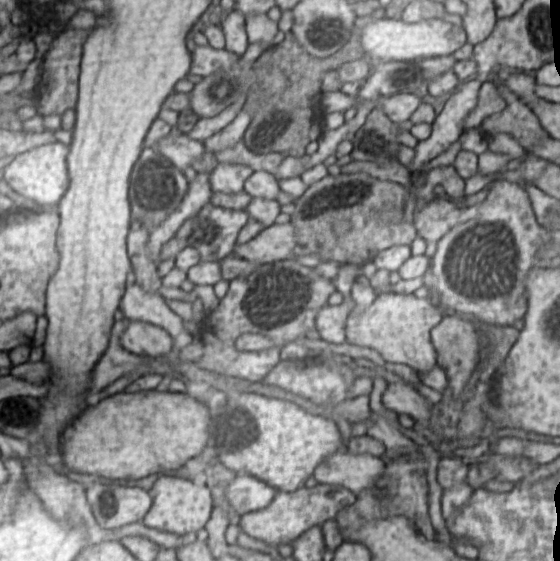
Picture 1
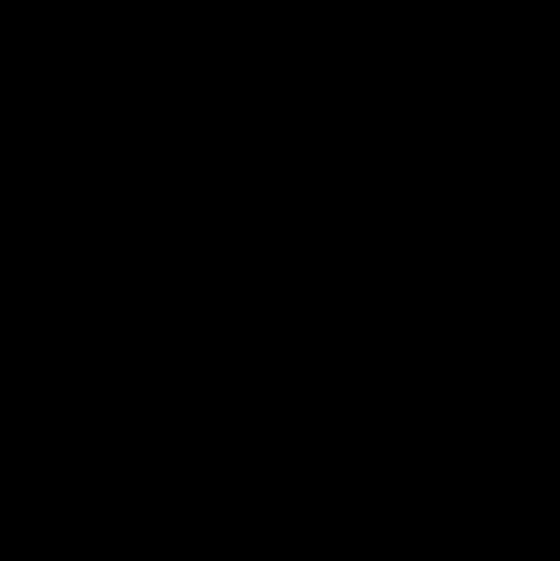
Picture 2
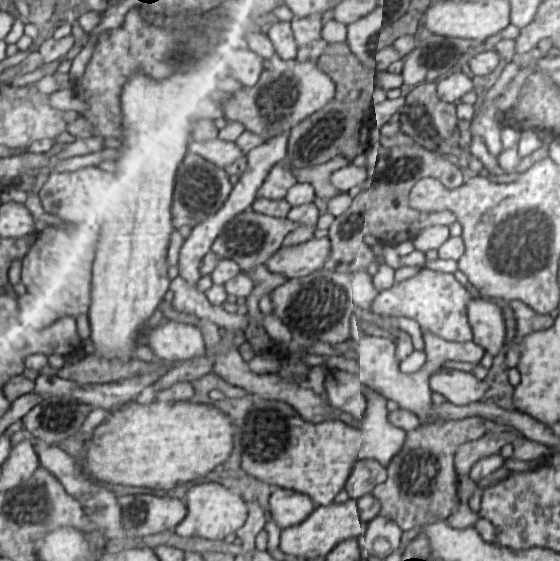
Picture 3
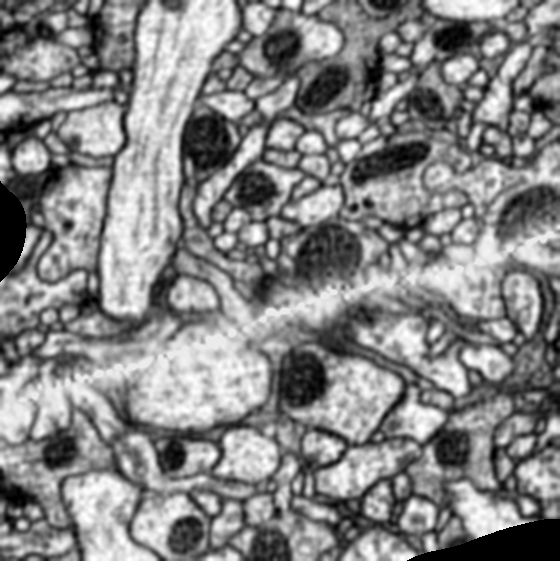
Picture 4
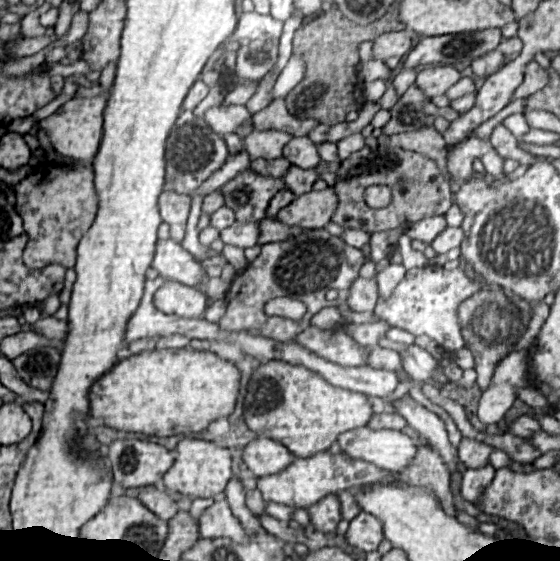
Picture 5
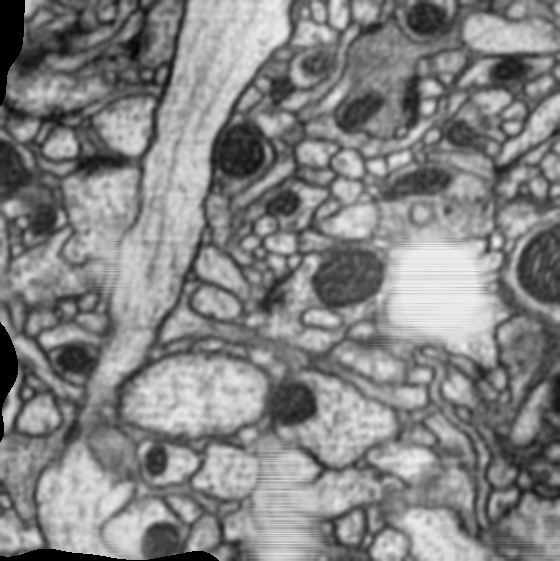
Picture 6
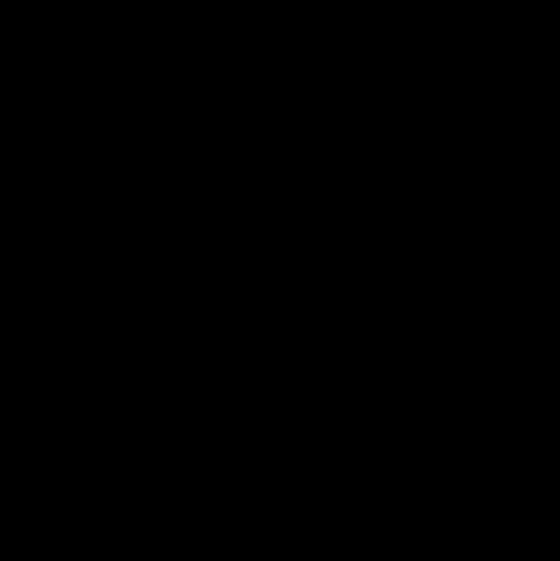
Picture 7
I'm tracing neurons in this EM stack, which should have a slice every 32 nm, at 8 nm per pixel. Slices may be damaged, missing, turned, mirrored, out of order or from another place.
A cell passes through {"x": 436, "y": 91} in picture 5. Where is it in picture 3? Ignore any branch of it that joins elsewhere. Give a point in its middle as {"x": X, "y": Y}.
{"x": 450, "y": 90}

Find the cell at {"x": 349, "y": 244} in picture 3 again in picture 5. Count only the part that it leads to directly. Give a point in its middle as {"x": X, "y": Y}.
{"x": 420, "y": 193}

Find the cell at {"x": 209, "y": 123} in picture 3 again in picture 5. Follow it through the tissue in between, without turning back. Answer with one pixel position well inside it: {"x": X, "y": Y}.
{"x": 199, "y": 92}

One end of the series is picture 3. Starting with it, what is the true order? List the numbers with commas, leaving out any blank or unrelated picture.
3, 4, 1, 6, 5

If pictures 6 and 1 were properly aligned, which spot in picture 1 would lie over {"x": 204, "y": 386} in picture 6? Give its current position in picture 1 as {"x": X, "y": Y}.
{"x": 146, "y": 424}

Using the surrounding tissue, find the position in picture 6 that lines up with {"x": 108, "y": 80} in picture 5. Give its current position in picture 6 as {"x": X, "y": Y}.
{"x": 161, "y": 79}

